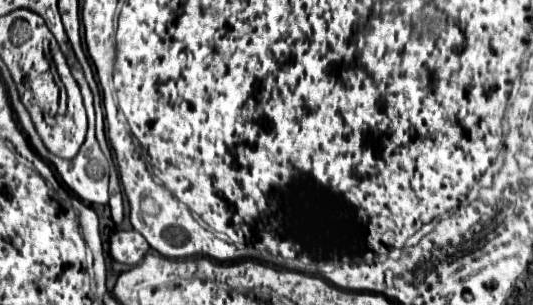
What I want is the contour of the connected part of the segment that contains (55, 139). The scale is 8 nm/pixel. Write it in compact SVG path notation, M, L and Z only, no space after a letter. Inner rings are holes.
M63 71L63 83L65 83L65 89L69 89L69 101L67 101L69 107L65 117L59 117L55 125L47 125L47 121L37 117L31 117L31 119L35 121L35 129L43 139L45 147L53 155L59 155L63 159L73 159L85 141L87 115L85 115L79 85L73 79L71 71Z

